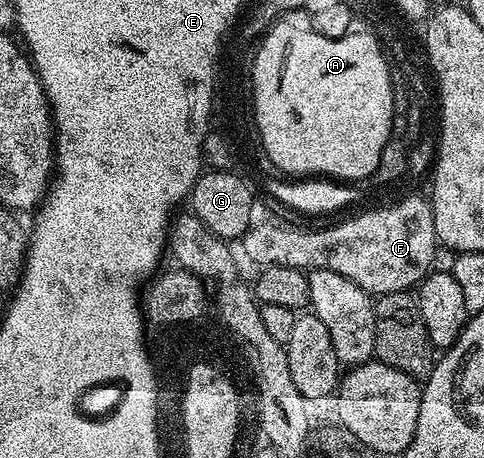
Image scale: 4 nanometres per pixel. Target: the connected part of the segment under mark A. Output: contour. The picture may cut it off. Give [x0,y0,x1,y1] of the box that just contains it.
[255,22,394,182]

